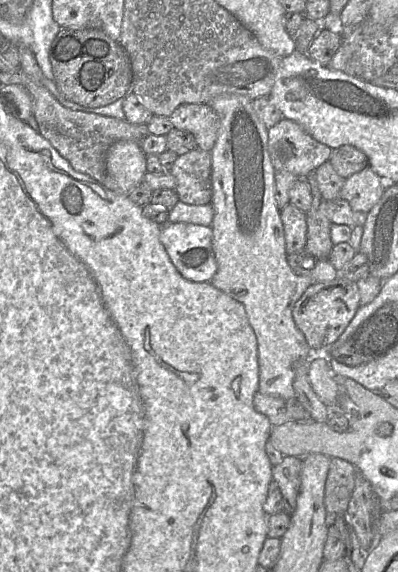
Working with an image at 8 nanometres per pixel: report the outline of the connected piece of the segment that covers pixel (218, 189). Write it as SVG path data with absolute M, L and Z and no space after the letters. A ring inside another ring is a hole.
M223 94L208 104L219 118L218 138L211 150L212 247L217 271L210 283L240 302L257 339L259 392L283 399L296 397L293 382L297 364L313 356L304 334L296 326L292 310L306 289L316 283L337 278L337 270L328 259L319 260L309 276L296 275L288 264L284 227L276 199L275 174L268 149L268 128L258 117L253 100L236 94Z

